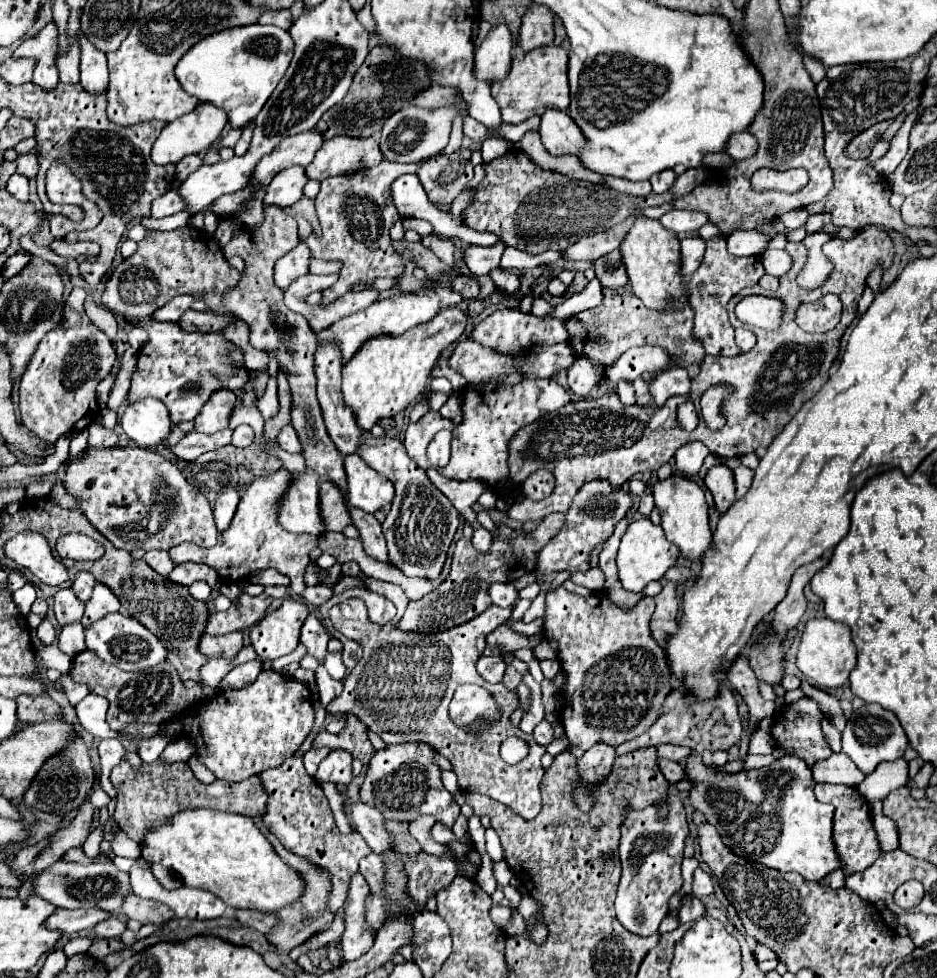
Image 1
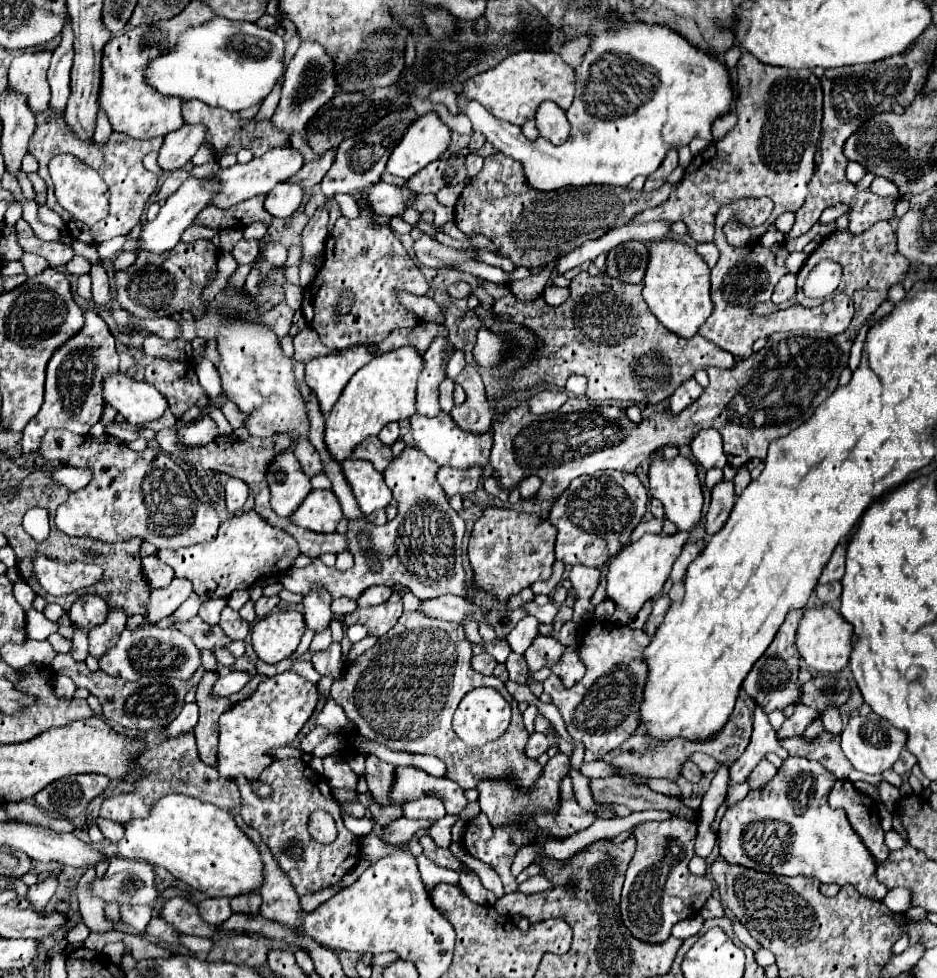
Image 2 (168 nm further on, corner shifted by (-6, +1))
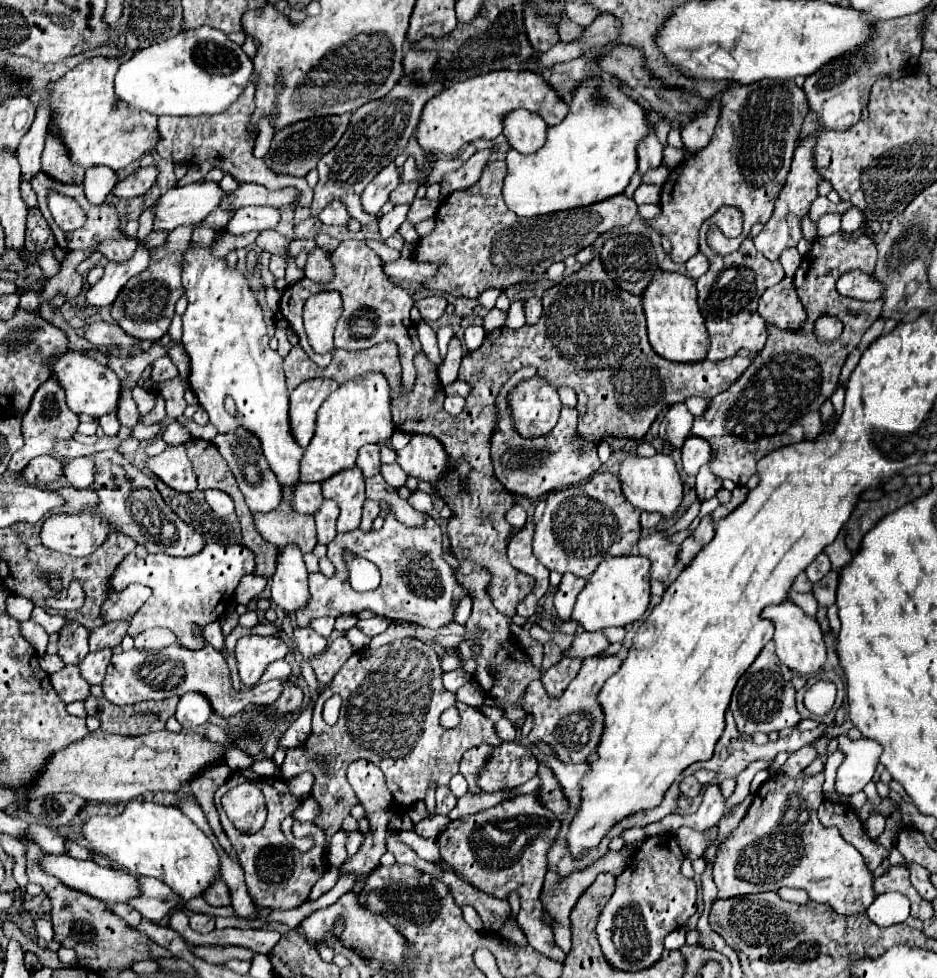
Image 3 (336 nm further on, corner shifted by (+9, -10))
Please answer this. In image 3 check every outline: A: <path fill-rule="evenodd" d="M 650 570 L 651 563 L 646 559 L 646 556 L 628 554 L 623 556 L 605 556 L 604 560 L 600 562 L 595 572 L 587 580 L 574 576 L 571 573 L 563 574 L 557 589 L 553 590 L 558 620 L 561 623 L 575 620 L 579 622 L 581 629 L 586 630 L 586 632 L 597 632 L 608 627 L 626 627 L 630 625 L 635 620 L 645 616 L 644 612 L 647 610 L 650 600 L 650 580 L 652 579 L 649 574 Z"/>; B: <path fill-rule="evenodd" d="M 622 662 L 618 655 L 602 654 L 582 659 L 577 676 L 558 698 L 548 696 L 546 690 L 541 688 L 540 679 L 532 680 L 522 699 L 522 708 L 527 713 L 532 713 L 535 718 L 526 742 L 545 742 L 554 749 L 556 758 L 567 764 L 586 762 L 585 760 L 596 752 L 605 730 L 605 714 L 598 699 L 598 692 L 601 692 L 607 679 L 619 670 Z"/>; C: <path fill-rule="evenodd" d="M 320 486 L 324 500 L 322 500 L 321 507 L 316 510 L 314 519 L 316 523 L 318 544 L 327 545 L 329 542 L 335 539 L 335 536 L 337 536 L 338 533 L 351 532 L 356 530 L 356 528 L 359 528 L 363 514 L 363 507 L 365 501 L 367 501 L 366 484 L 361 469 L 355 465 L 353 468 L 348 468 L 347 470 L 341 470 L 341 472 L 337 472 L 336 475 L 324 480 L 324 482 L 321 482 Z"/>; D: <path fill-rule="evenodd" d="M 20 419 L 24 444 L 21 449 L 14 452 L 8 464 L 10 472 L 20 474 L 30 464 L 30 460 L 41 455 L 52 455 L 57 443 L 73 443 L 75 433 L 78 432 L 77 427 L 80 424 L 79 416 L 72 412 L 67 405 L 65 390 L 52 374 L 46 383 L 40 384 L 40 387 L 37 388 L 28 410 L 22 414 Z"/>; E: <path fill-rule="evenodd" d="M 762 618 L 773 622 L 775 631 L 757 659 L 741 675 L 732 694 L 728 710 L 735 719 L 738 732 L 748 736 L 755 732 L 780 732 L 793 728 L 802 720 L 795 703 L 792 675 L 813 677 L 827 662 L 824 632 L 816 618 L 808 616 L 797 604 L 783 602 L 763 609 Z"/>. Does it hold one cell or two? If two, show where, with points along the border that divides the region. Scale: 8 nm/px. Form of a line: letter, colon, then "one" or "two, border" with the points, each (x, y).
A: two, border (586, 580), (575, 596), (576, 599), (570, 613), (570, 619)
B: one
C: two, border (324, 499), (332, 499), (339, 509), (335, 523), (337, 533)
D: one
E: two, border (772, 639), (775, 655), (793, 673)

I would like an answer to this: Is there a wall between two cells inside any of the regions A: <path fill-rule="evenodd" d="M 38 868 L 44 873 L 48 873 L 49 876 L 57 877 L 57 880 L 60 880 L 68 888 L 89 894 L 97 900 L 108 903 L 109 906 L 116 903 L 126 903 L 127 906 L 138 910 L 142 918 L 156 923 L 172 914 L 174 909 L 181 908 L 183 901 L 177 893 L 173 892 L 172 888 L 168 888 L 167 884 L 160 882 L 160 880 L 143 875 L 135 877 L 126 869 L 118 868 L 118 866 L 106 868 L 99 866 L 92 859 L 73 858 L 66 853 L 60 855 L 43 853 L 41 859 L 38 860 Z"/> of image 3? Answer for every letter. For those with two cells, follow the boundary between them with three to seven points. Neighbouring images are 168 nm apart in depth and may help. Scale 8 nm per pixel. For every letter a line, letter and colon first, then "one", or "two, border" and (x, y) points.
A: two, border (136, 877), (137, 894), (126, 903)

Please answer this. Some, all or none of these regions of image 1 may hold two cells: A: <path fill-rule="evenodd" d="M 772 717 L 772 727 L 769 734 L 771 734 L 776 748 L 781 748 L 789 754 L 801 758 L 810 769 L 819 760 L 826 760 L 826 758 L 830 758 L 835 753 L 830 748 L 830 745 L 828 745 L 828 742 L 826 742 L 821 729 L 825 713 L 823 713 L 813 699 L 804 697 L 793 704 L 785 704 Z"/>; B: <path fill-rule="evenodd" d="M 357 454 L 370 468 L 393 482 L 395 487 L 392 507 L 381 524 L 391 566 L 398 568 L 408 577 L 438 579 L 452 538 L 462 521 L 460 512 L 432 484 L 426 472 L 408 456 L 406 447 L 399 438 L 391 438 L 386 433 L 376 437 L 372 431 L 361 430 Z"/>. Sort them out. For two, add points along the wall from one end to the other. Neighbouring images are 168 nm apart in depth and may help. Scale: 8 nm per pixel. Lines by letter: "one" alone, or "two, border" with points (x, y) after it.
A: one
B: one

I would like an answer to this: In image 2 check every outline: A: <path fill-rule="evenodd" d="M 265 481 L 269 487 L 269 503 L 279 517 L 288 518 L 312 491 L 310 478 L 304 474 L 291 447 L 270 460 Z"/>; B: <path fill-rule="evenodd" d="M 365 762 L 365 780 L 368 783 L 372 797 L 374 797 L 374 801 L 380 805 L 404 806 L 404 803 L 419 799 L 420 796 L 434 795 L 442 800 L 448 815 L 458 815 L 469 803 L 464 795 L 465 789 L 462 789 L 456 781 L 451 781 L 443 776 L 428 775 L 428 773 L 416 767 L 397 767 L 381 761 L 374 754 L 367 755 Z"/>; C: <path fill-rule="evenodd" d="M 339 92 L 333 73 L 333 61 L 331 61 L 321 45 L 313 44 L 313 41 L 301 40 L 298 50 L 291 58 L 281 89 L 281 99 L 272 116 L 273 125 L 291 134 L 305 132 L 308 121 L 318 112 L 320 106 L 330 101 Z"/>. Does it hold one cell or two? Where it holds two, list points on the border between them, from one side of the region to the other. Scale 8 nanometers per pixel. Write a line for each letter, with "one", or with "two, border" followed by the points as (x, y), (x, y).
A: one
B: two, border (397, 767), (390, 794), (391, 803)
C: one

